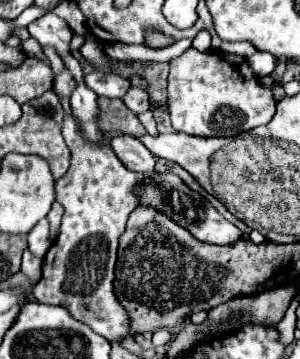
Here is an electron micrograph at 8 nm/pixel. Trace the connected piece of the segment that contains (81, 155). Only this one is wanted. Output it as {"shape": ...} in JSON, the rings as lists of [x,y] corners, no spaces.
{"shape":[[[60,100],[60,102],[66,110],[64,128],[62,128],[64,140],[66,140],[66,144],[68,144],[68,140],[74,140],[70,144],[72,162],[70,162],[68,172],[54,184],[56,200],[64,206],[64,216],[62,216],[60,234],[54,240],[54,244],[50,246],[48,254],[44,256],[42,280],[34,286],[34,296],[44,304],[64,306],[76,320],[86,322],[92,330],[96,330],[104,338],[120,340],[120,338],[128,336],[130,332],[128,332],[128,314],[126,314],[126,310],[122,310],[122,306],[118,306],[118,300],[114,298],[114,288],[112,288],[118,238],[122,236],[122,232],[126,228],[126,220],[128,220],[130,212],[140,204],[142,196],[138,194],[138,186],[152,180],[154,172],[132,172],[118,160],[118,156],[112,152],[110,146],[96,146],[96,144],[86,142],[82,138],[82,134],[78,132],[78,126],[72,118],[70,102],[68,100]]]}

